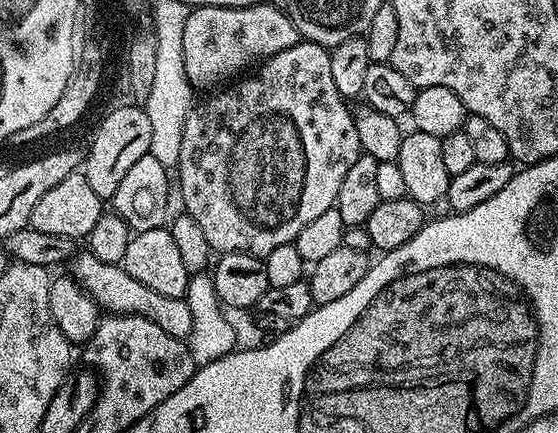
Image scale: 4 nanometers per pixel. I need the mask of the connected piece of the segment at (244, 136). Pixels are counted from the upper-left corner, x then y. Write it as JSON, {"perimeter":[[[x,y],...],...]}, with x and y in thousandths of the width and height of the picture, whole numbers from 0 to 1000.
{"perimeter":[[[536,92],[523,111],[509,111],[509,120],[495,120],[495,129],[475,136],[453,166],[428,178],[418,194],[384,215],[369,222],[378,222],[378,226],[369,226],[364,236],[360,231],[349,233],[326,282],[330,314],[323,323],[323,370],[315,386],[315,430],[317,436],[319,430],[326,436],[326,467],[333,473],[328,476],[332,492],[341,494],[342,503],[358,517],[358,529],[366,536],[378,580],[398,587],[441,584],[452,594],[475,598],[477,587],[487,582],[487,573],[502,573],[502,564],[525,559],[527,550],[538,545],[539,531],[557,508],[566,508],[566,499],[575,499],[577,492],[600,483],[609,423],[616,418],[624,388],[631,388],[631,379],[638,379],[643,356],[649,353],[634,266],[629,247],[620,247],[625,245],[622,229],[613,226],[609,212],[602,212],[602,192],[595,185],[591,115],[582,106],[568,106],[563,97],[547,92]]]}

